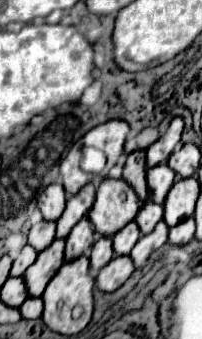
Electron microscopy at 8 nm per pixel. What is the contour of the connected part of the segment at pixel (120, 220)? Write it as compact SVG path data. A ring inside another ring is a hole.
M103 179L97 189L95 205L91 207L89 221L103 237L113 237L119 229L135 219L141 201L123 179Z

